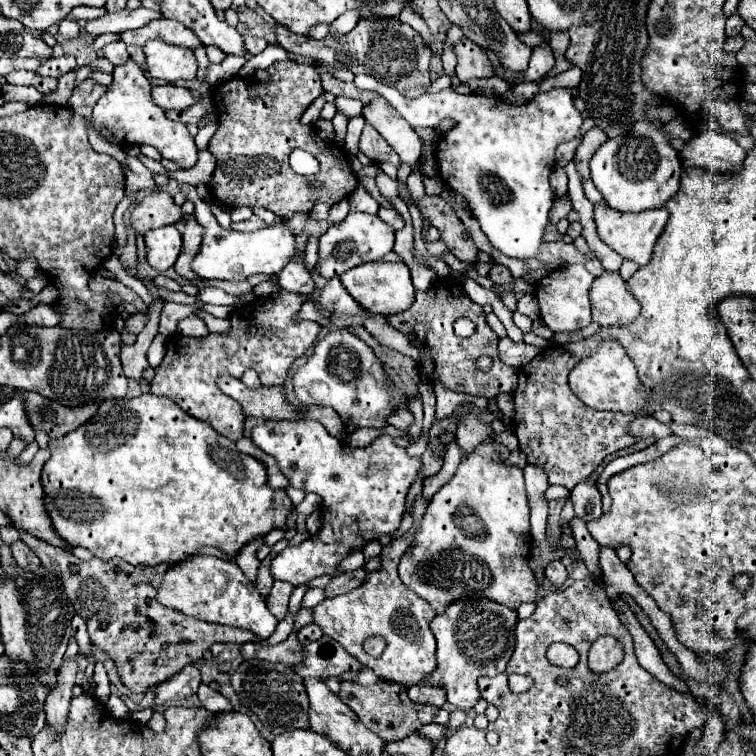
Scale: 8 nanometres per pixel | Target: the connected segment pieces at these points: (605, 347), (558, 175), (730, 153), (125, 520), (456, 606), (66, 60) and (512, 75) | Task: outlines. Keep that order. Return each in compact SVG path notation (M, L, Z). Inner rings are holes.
M616 339L602 341L588 357L580 359L576 369L570 371L570 389L582 403L600 411L618 411L618 413L644 411L646 413L650 403L650 395L640 383L636 367L632 365L632 359Z
M556 167L556 169L552 171L552 175L550 175L550 185L552 185L556 197L562 197L562 195L566 193L566 189L568 189L568 177L566 177L566 173L564 173L562 167Z
M708 129L693 135L686 143L682 165L716 169L718 173L738 173L746 155L746 149L742 149L732 137Z
M152 393L134 397L134 399L112 399L112 401L106 399L92 419L88 419L84 425L80 425L78 429L62 435L58 439L50 439L48 447L50 447L52 457L46 461L46 465L42 469L42 487L46 493L44 507L46 507L48 517L52 519L52 527L58 533L58 537L62 541L66 541L70 547L76 547L76 545L88 547L88 551L98 559L120 557L132 565L174 563L174 561L184 561L184 559L192 557L196 553L196 549L204 547L204 545L218 547L226 555L234 557L240 551L240 545L244 545L244 541L252 541L252 537L260 537L260 533L266 535L276 527L286 527L286 515L292 509L292 501L288 499L284 489L270 489L268 487L266 469L258 459L254 459L246 453L240 453L236 449L234 441L220 437L208 423L196 421L192 415L184 413L174 401L164 399L164 397L156 397Z
M464 599L452 603L446 613L436 615L430 625L438 643L438 665L422 685L440 685L448 693L448 701L462 711L474 707L480 699L476 685L478 677L502 673L512 657L516 621L516 611L488 599Z
M64 55L64 57L56 57L56 59L48 59L40 69L38 73L40 75L46 75L46 77L62 77L64 73L76 69L76 59L70 57L70 55Z
M548 45L544 47L536 47L532 49L532 59L530 59L530 65L524 73L516 73L516 71L510 71L510 69L504 69L504 79L510 81L510 83L524 83L524 81L538 81L542 77L546 77L552 67L554 67L554 55L550 51Z

